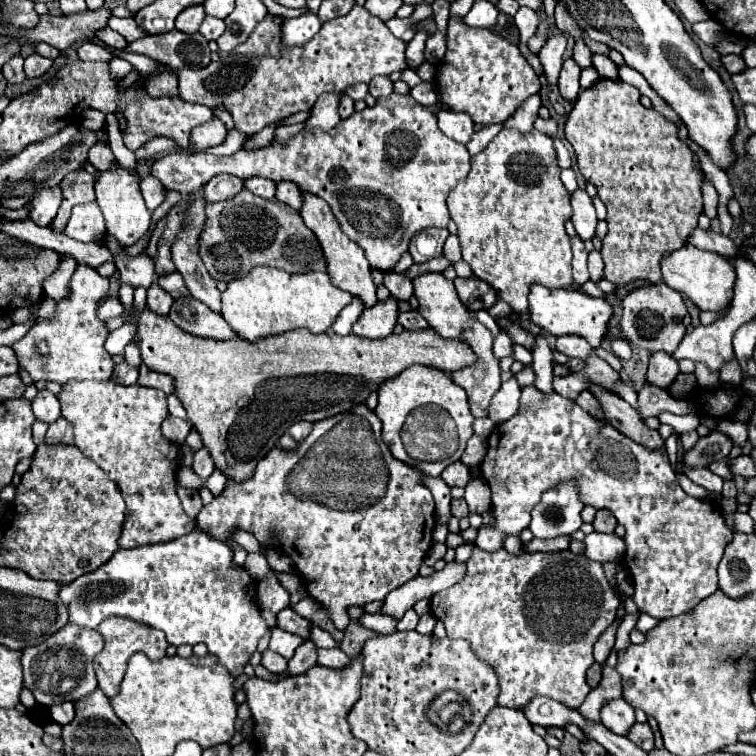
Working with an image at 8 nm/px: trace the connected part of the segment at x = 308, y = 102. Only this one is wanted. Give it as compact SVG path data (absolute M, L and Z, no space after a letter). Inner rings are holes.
M352 8L344 18L326 22L310 42L290 52L280 50L280 34L278 20L266 16L232 58L210 62L200 70L178 70L180 96L186 102L202 102L210 108L222 104L234 116L234 126L252 136L280 118L310 110L318 96L326 92L342 92L352 84L368 84L374 76L388 76L406 68L406 44L364 8Z

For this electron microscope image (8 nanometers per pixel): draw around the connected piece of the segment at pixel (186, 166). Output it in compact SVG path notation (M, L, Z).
M390 94L388 98L378 98L376 106L354 112L350 118L340 120L328 132L298 132L286 144L272 142L266 148L246 152L238 150L234 156L212 156L212 154L190 154L174 152L162 158L156 158L150 170L150 176L162 182L166 190L178 190L180 194L192 194L200 190L210 178L218 174L232 174L238 178L262 176L274 182L290 180L298 184L300 190L318 194L328 202L334 216L338 218L342 230L362 246L370 266L380 270L392 270L398 258L408 250L410 238L424 228L446 228L450 222L446 198L458 182L468 176L470 154L464 144L458 144L442 134L436 122L436 114L414 98Z

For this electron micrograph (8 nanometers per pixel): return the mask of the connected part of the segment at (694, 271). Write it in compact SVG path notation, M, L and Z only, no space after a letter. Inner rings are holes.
M686 244L680 250L674 250L666 256L662 256L660 268L662 268L664 282L670 288L684 294L698 310L720 312L728 306L728 302L732 298L732 286L736 280L736 272L734 272L732 262L724 256L718 256L718 254L706 252L706 250L698 250L696 246Z

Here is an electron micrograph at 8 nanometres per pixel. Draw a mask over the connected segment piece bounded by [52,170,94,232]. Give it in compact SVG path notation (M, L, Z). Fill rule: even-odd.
M86 170L68 172L64 176L64 180L60 182L60 188L62 188L62 204L60 204L60 210L52 222L52 228L56 232L64 230L64 226L70 218L70 210L76 204L84 204L84 202L94 200L94 176Z

